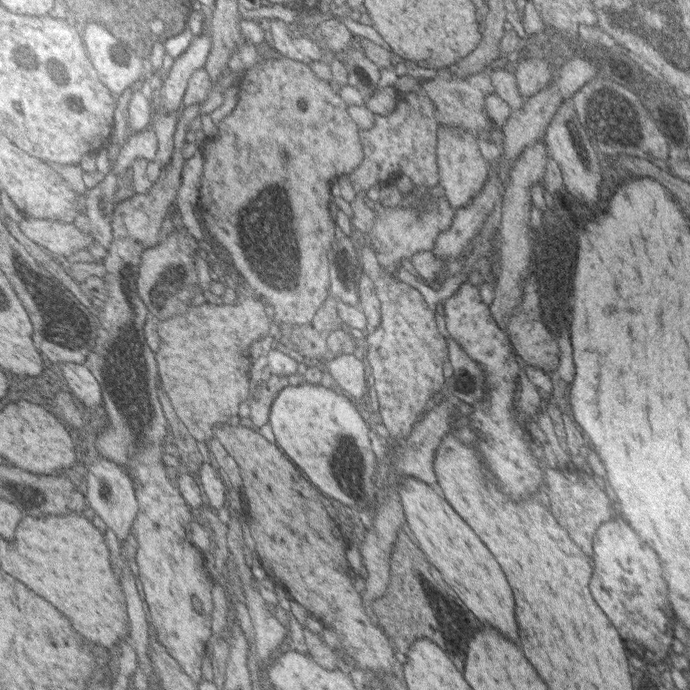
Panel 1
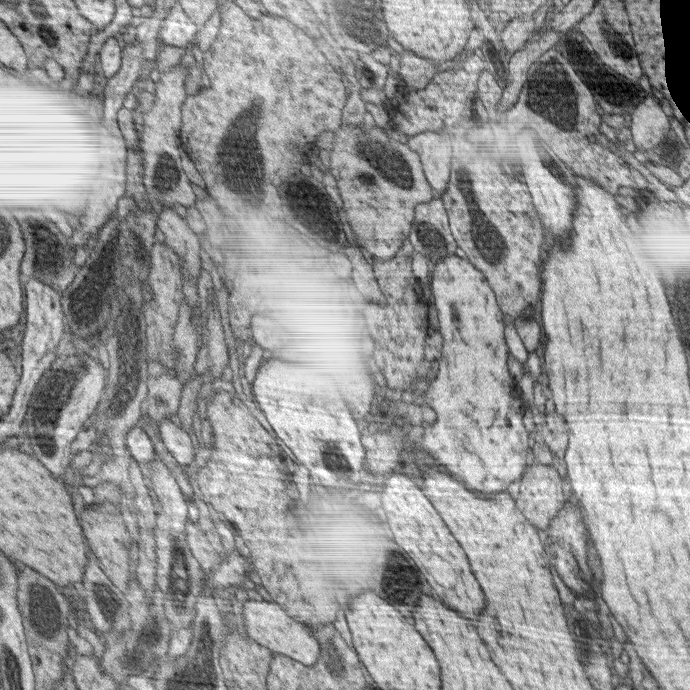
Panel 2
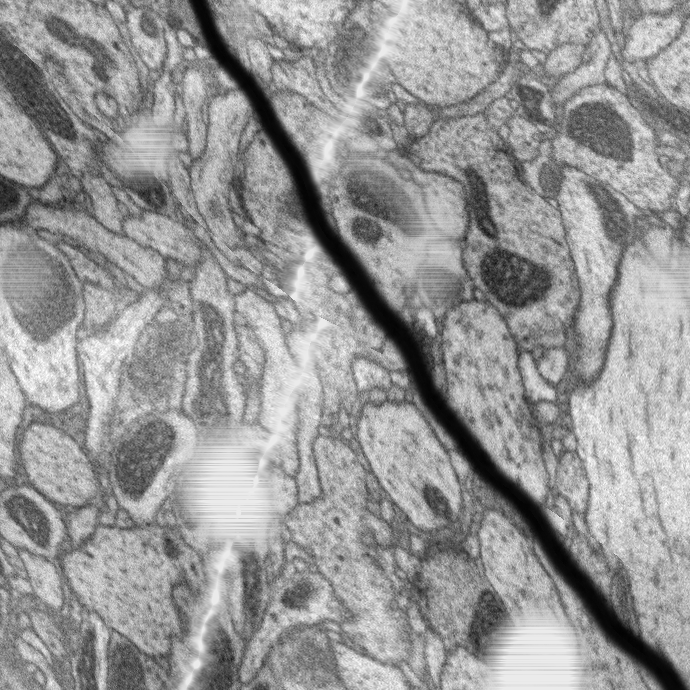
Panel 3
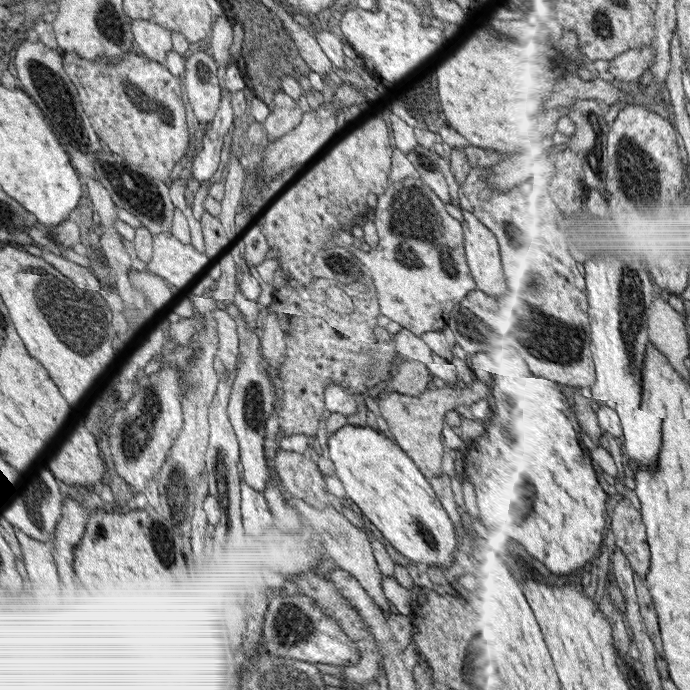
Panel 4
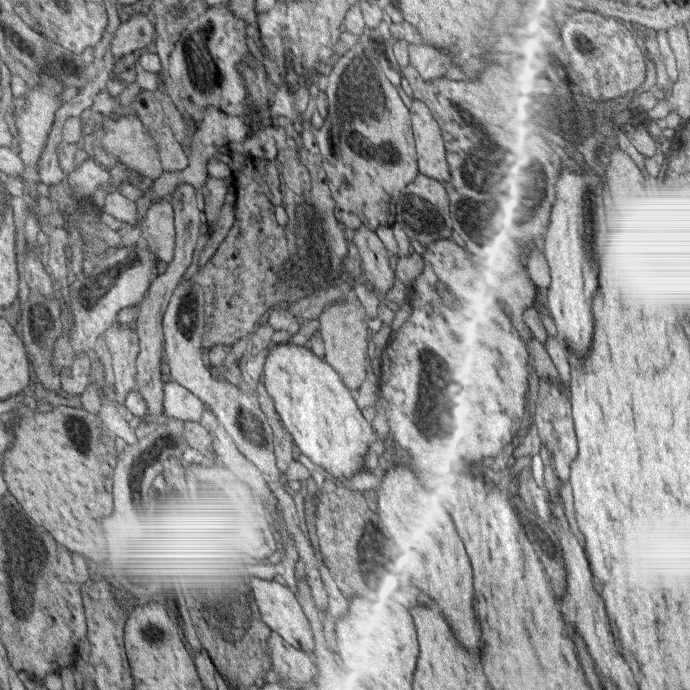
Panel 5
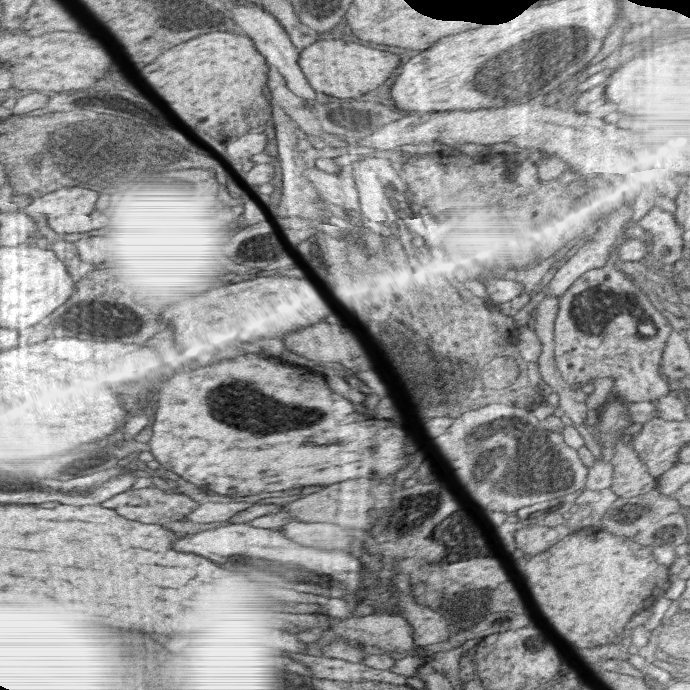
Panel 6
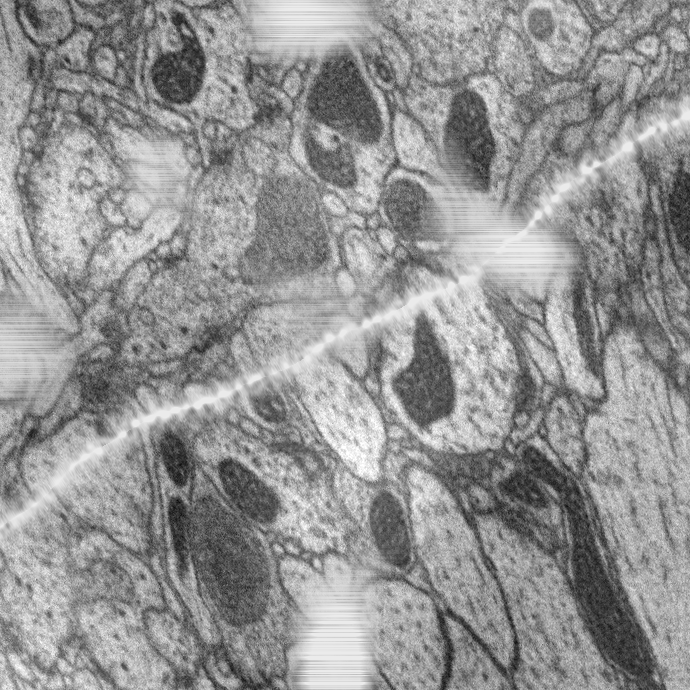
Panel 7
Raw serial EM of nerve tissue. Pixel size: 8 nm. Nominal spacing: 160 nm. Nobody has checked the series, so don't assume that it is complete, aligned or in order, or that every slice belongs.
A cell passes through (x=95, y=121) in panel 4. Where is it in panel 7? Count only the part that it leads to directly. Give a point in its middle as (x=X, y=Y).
(x=45, y=10)

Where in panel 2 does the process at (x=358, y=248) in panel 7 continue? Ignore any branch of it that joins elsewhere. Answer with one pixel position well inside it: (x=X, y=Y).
(x=361, y=274)

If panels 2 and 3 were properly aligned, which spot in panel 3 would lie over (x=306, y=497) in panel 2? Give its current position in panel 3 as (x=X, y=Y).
(x=403, y=537)

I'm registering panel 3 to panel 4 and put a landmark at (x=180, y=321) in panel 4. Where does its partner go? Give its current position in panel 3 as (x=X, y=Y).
(x=179, y=321)

